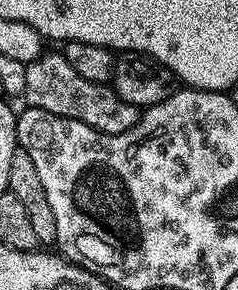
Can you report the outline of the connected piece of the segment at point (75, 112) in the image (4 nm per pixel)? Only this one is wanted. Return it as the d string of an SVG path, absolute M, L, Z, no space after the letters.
M56 52L52 56L37 57L24 67L23 101L28 106L36 106L39 110L54 112L54 116L62 116L70 120L78 120L82 124L90 124L105 134L121 134L129 130L138 120L137 107L123 102L111 85L85 80L78 76L74 68L65 60L63 53Z

